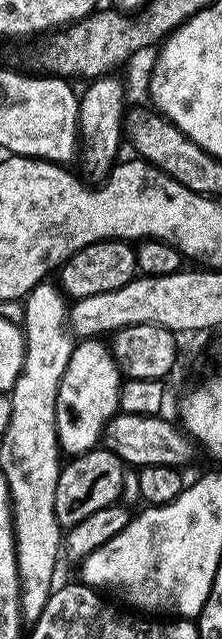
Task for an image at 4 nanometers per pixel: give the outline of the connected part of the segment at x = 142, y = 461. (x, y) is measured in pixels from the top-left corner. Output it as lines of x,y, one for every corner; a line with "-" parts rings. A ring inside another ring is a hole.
121,411
109,420
103,436
104,450
115,453
121,462
133,469
147,465
167,465
178,469
199,455
199,448
176,422
168,423
161,415
136,415

